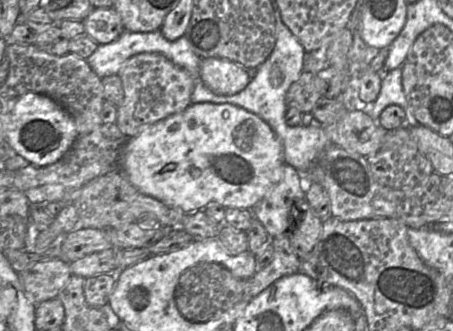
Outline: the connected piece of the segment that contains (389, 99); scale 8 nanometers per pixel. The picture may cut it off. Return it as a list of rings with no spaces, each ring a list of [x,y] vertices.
[[[396,68],[382,75],[381,89],[374,102],[368,103],[367,114],[378,121],[381,112],[389,105],[399,105],[405,112],[405,126],[420,125],[409,108],[402,87],[402,69]]]

